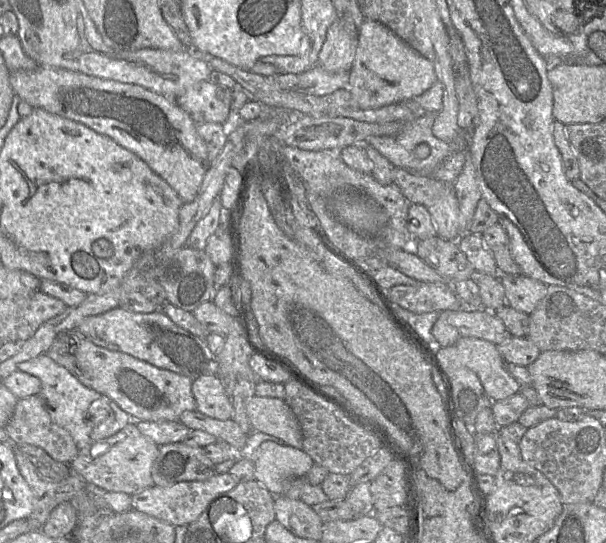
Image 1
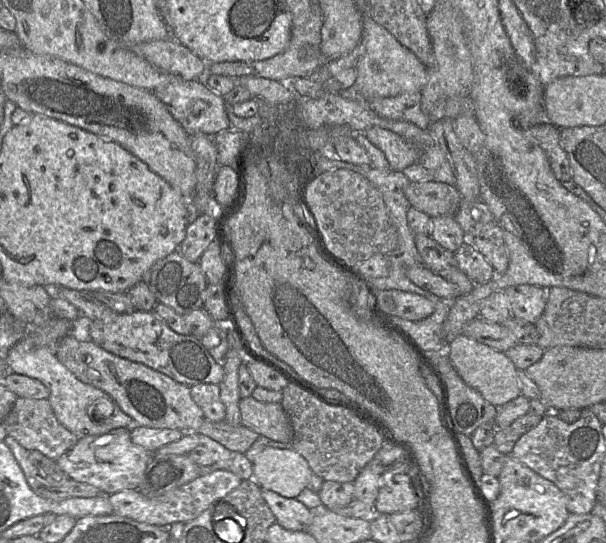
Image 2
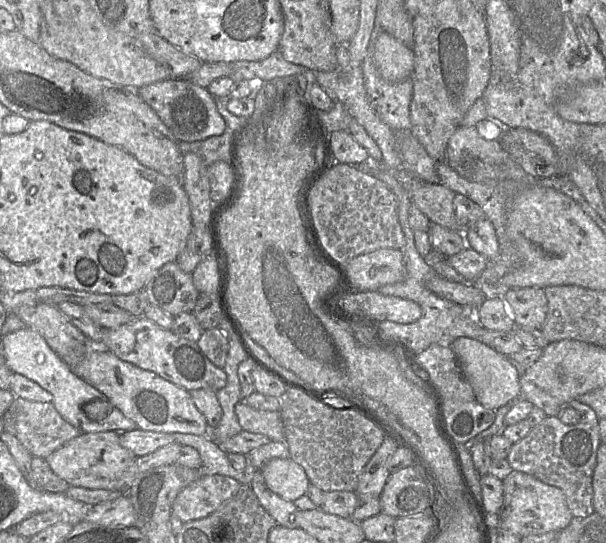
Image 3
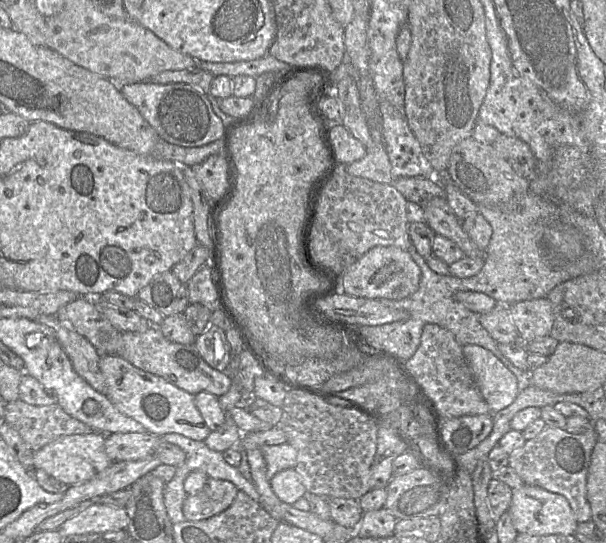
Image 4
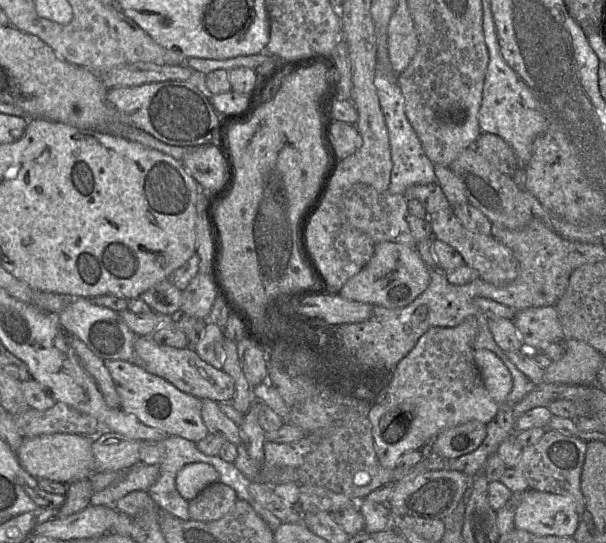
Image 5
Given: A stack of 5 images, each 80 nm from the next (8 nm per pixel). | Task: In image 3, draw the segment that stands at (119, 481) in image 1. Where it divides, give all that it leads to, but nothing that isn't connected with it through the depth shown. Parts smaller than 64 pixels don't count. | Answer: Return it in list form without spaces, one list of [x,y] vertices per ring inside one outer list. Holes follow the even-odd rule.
[[[115,431],[81,433],[77,437],[69,440],[59,449],[45,458],[46,462],[51,467],[52,471],[64,479],[70,486],[89,488],[89,489],[104,489],[128,492],[125,484],[118,484],[121,473],[129,466],[136,456],[128,449],[122,447],[119,443],[120,433]]]

